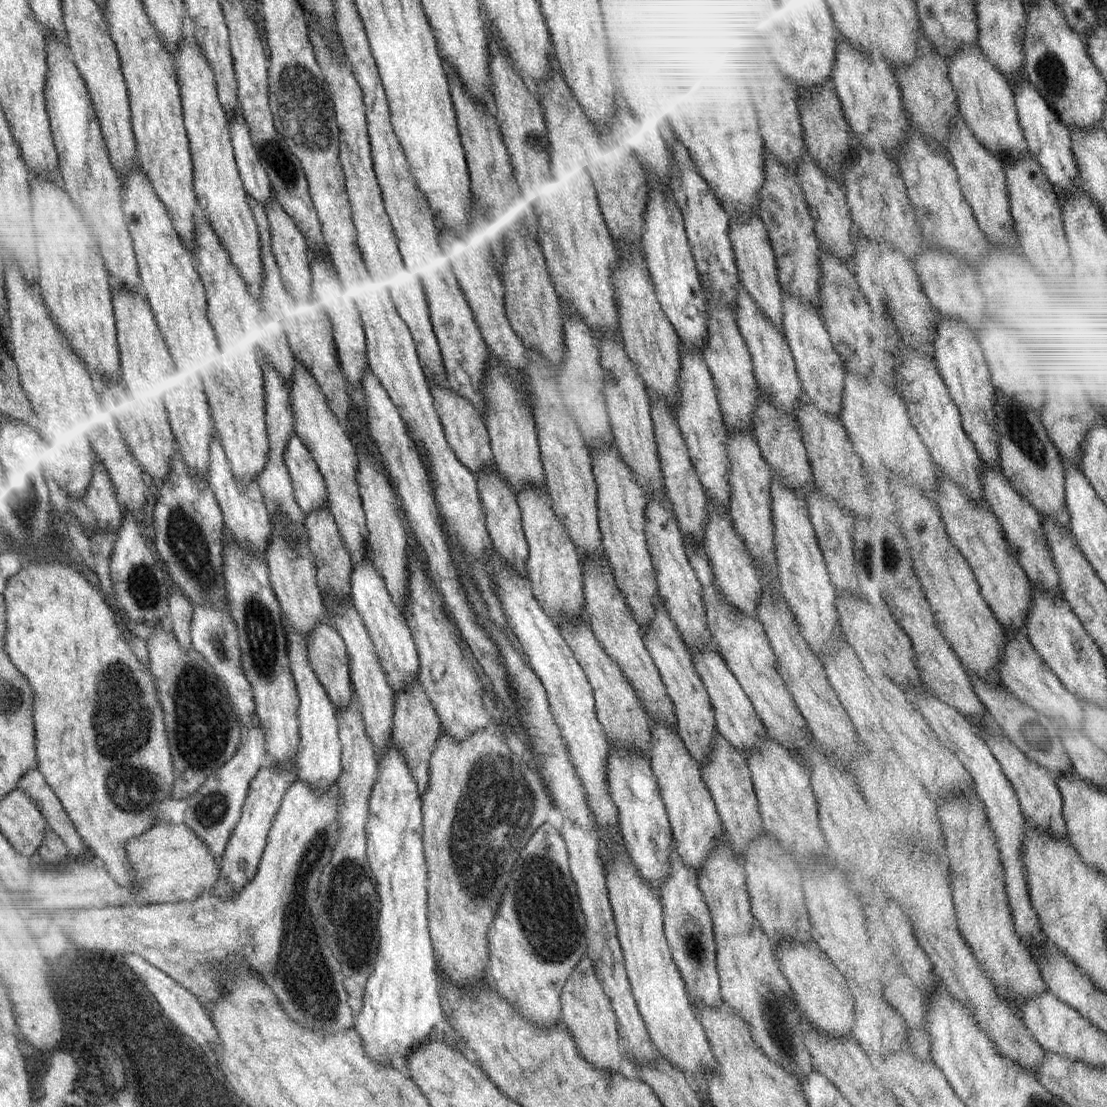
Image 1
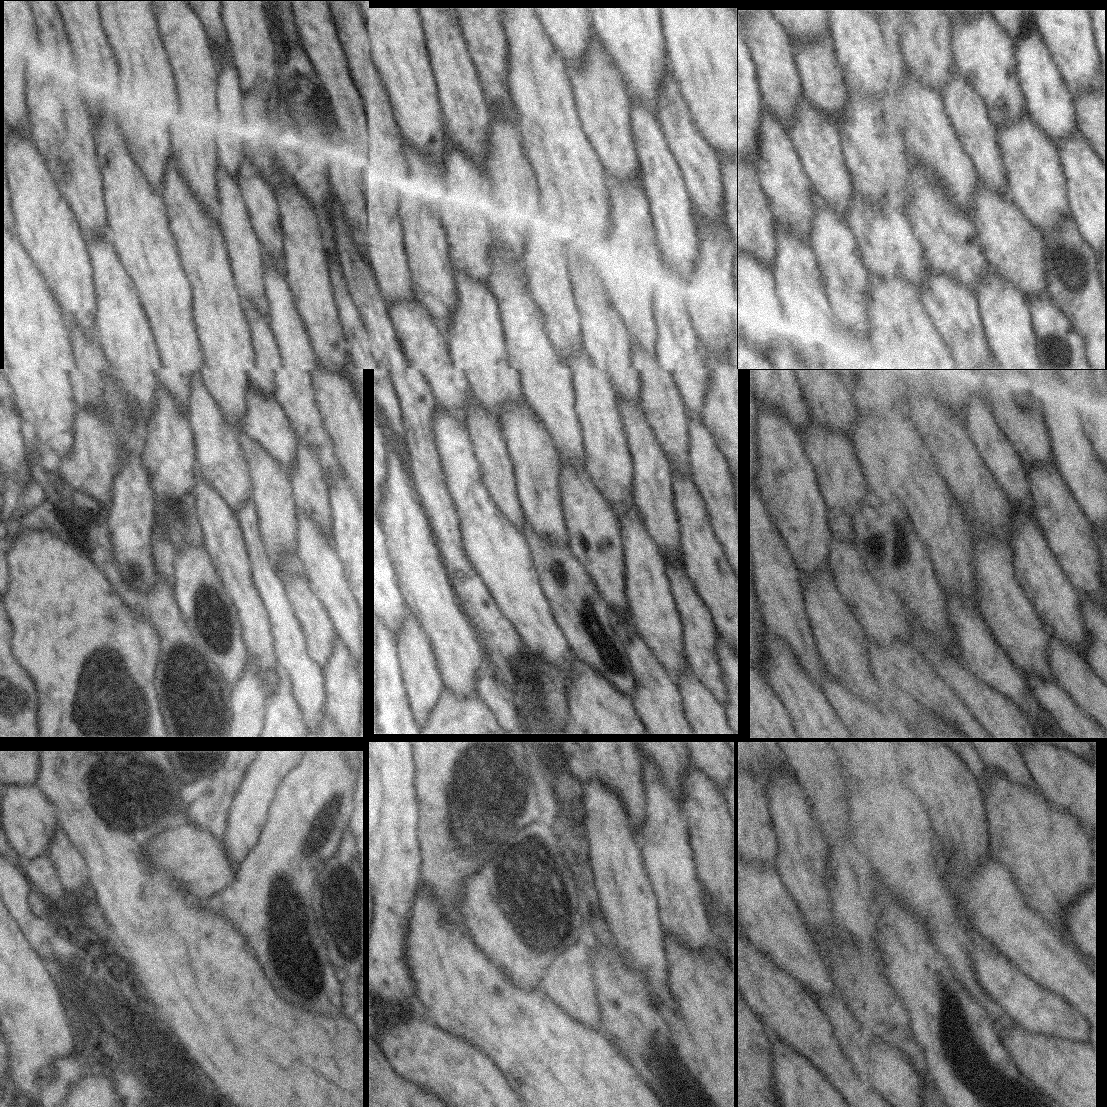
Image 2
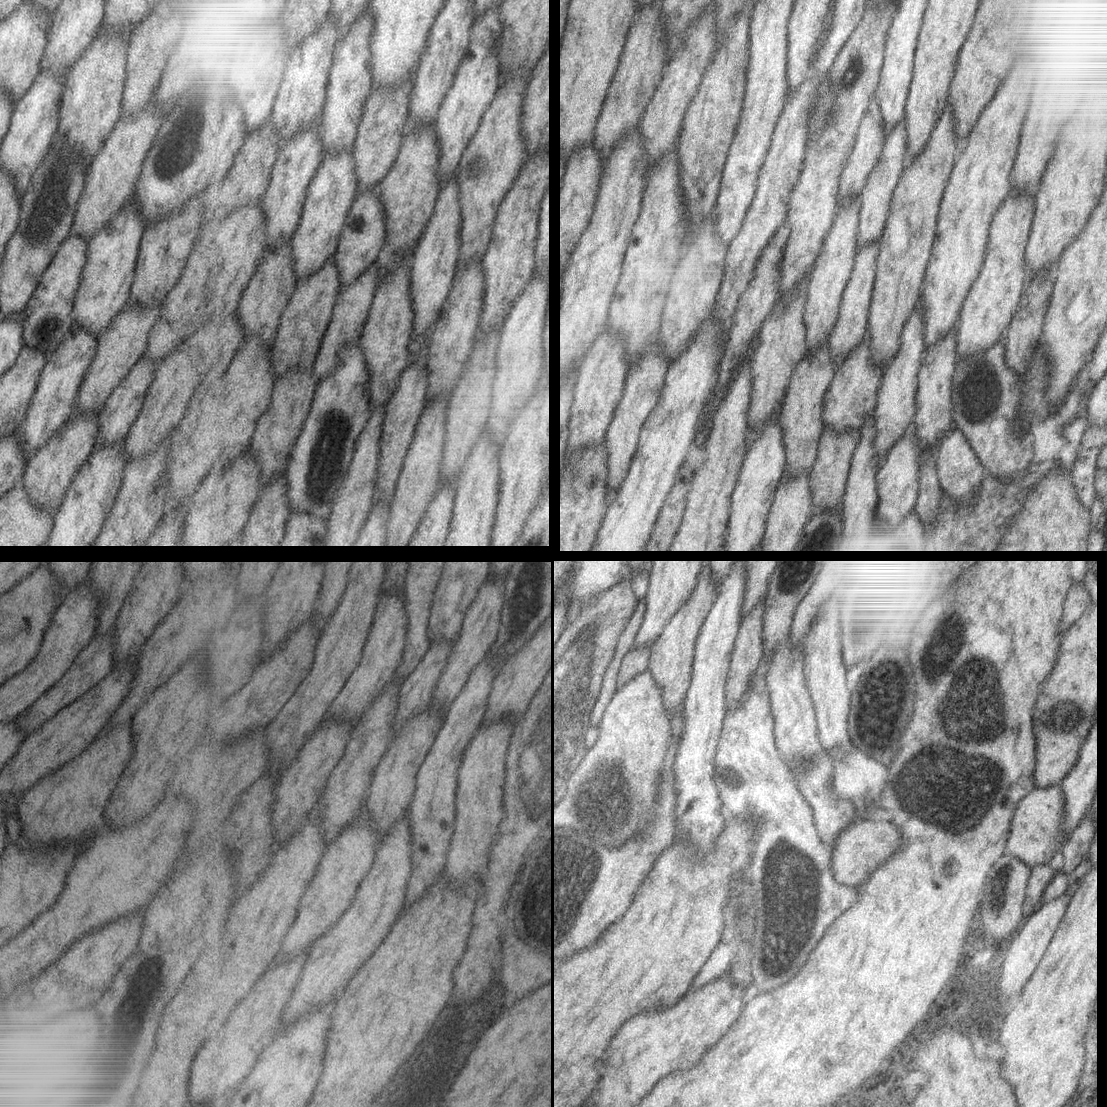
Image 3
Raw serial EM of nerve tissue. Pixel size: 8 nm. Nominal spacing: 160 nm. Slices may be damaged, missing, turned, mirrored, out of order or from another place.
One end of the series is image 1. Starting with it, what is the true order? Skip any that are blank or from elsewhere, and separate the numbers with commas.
1, 2, 3

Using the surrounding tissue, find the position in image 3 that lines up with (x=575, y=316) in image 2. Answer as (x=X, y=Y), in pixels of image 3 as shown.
(x=515, y=304)

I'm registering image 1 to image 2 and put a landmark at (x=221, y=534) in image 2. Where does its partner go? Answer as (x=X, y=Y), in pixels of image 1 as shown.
(x=228, y=543)

